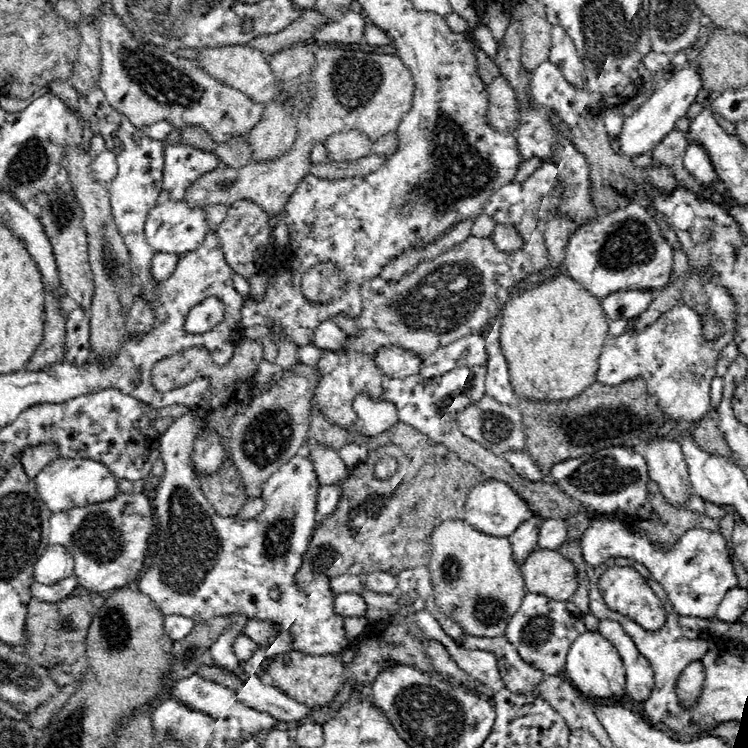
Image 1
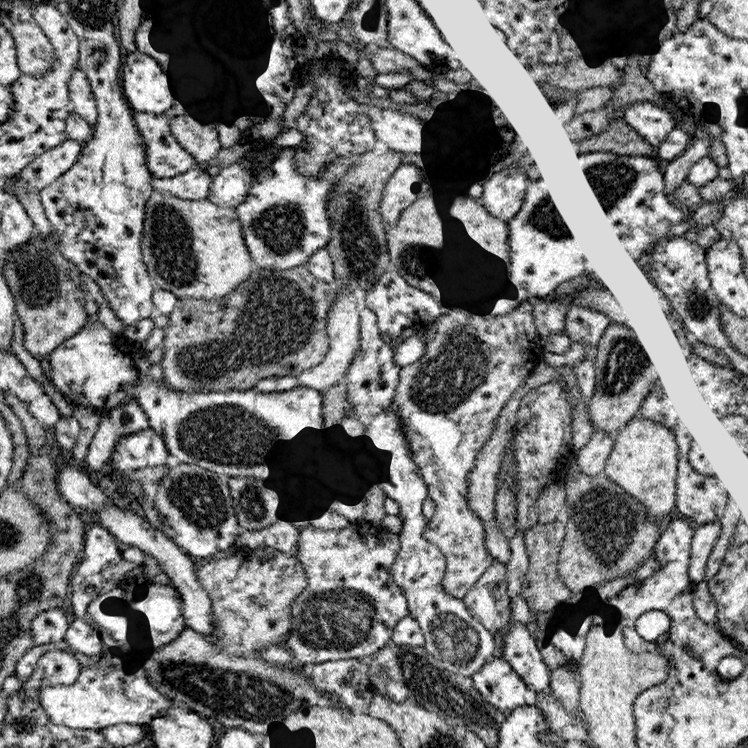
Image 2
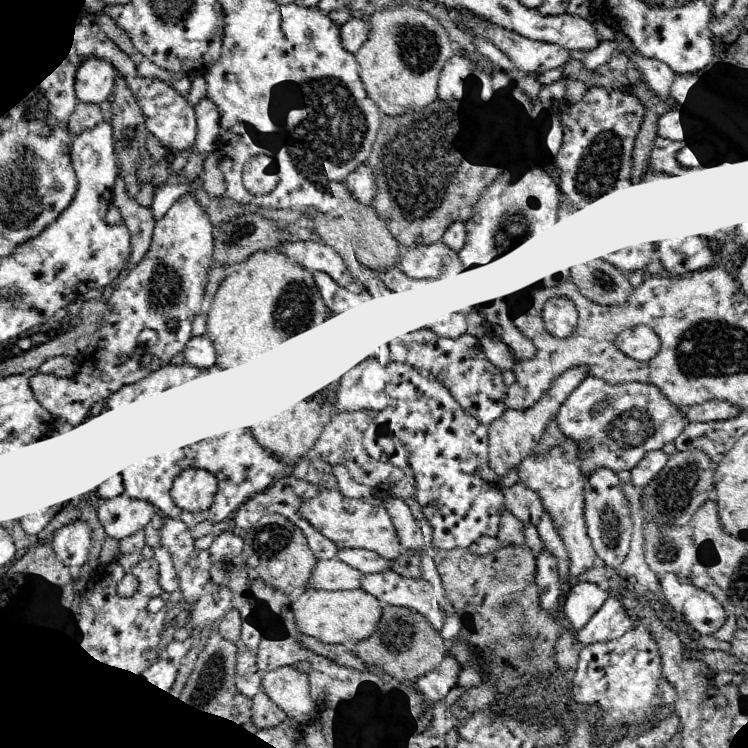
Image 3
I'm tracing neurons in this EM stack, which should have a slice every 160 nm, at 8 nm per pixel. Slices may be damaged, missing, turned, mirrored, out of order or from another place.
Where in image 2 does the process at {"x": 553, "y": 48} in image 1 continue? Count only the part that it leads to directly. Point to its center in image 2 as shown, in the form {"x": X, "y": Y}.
{"x": 744, "y": 223}

